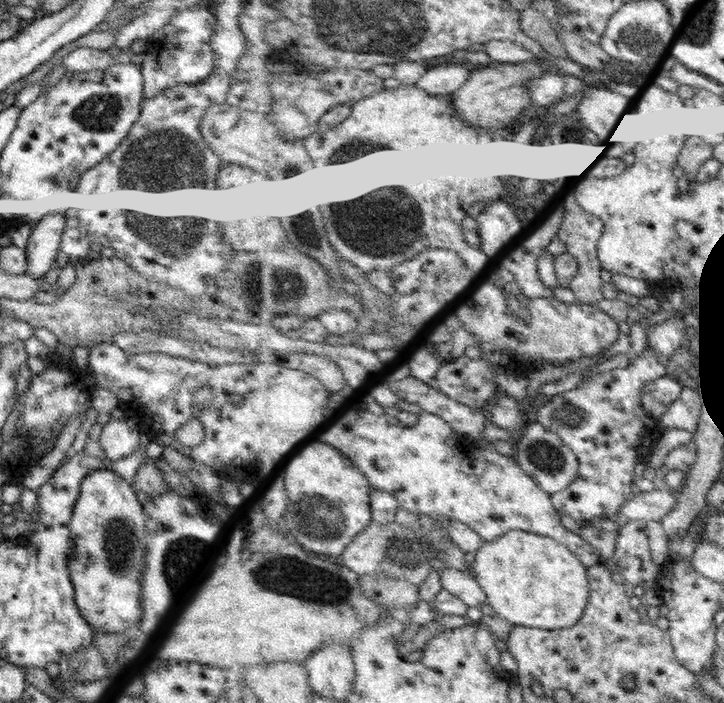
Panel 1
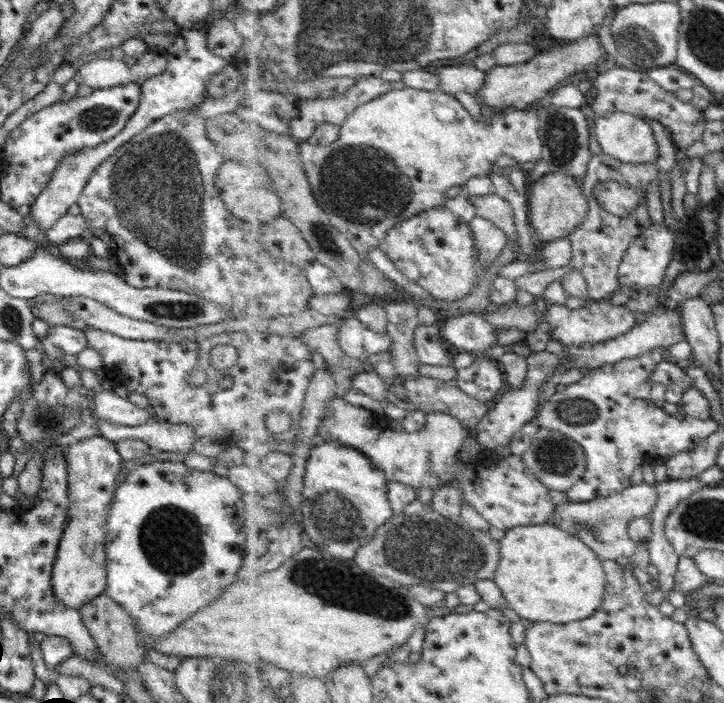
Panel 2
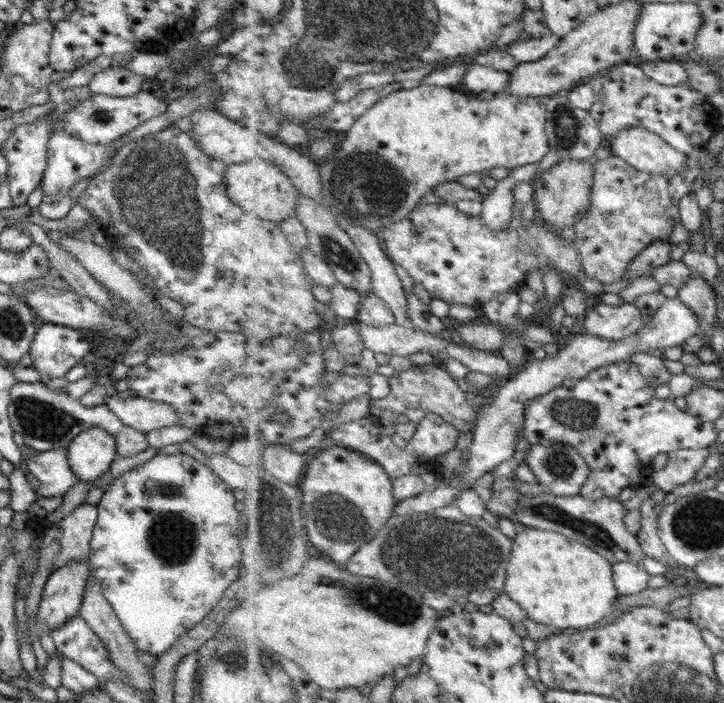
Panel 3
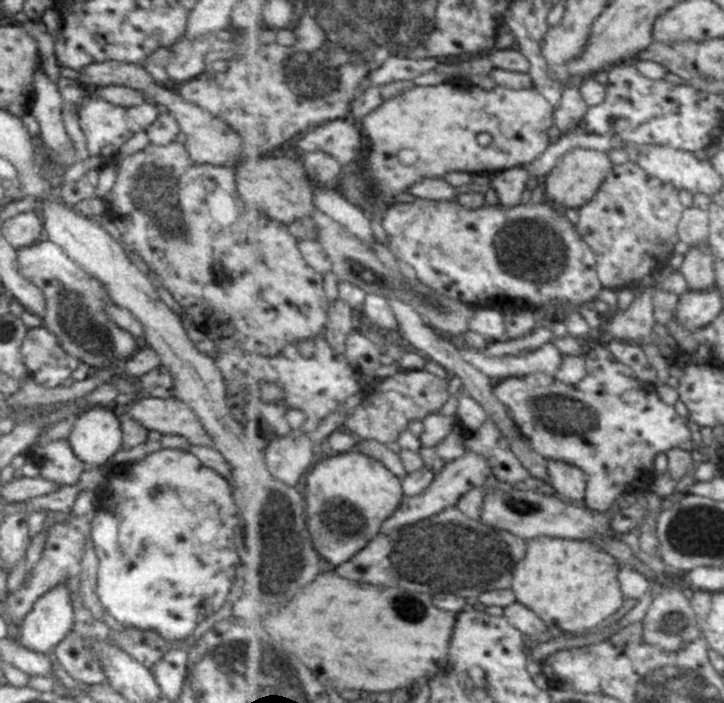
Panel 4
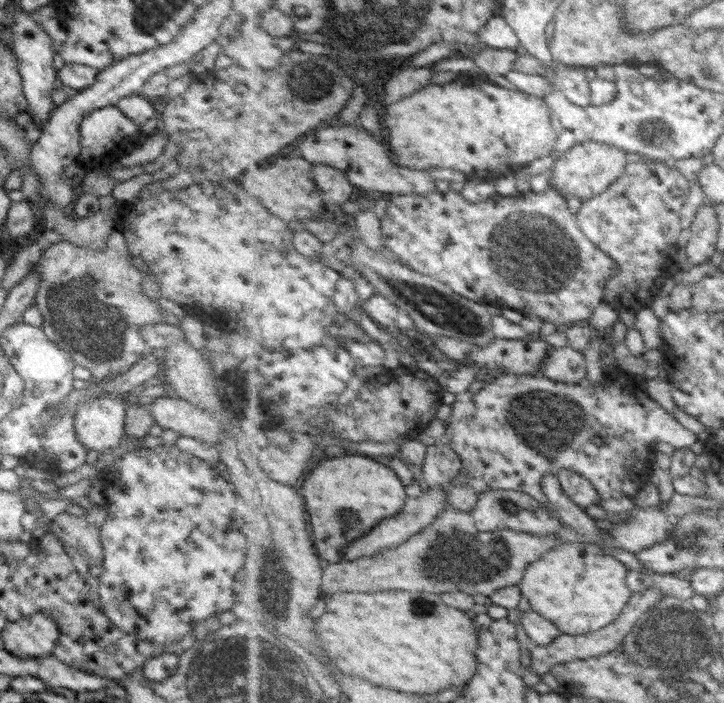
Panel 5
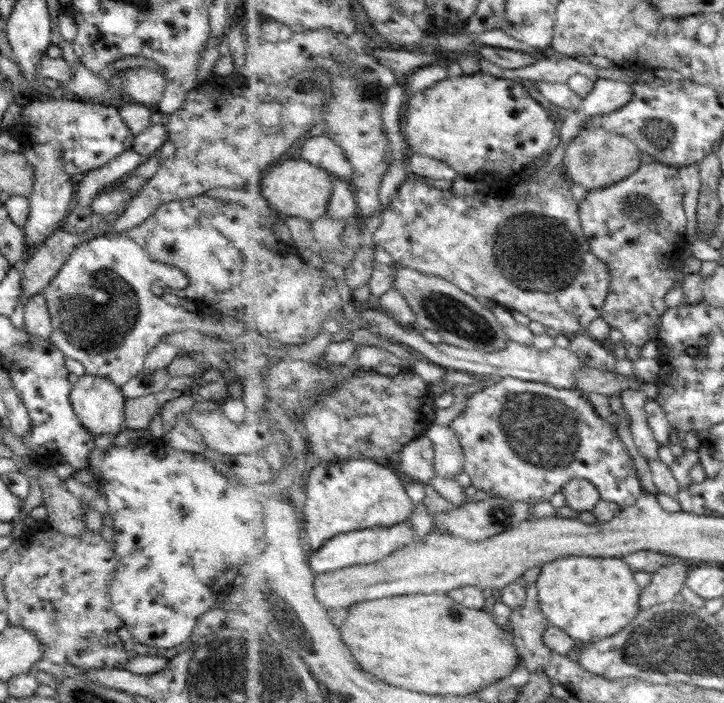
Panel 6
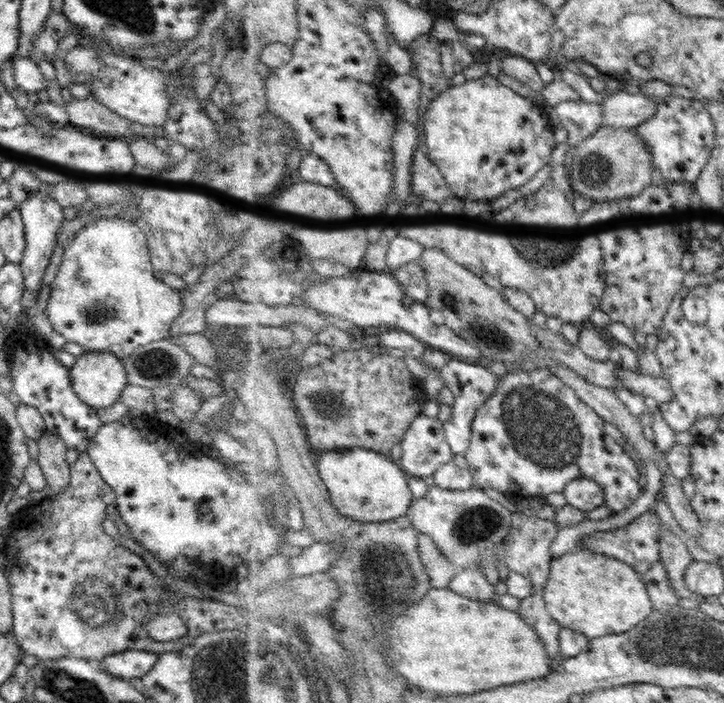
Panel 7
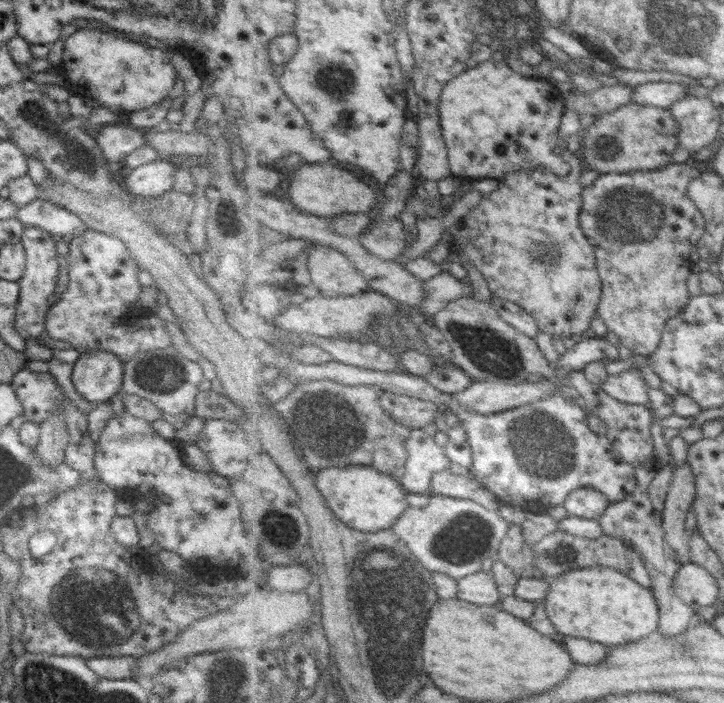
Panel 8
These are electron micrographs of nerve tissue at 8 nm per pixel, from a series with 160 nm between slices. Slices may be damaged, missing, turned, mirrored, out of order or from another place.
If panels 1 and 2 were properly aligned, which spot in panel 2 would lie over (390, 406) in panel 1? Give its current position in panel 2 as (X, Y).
(405, 407)

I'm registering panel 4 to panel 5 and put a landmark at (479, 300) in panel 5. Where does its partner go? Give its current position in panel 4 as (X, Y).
(479, 300)

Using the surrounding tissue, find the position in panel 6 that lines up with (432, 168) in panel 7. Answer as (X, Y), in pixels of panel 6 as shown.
(434, 149)

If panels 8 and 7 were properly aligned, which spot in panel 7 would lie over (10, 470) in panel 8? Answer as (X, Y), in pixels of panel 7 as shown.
(11, 462)

